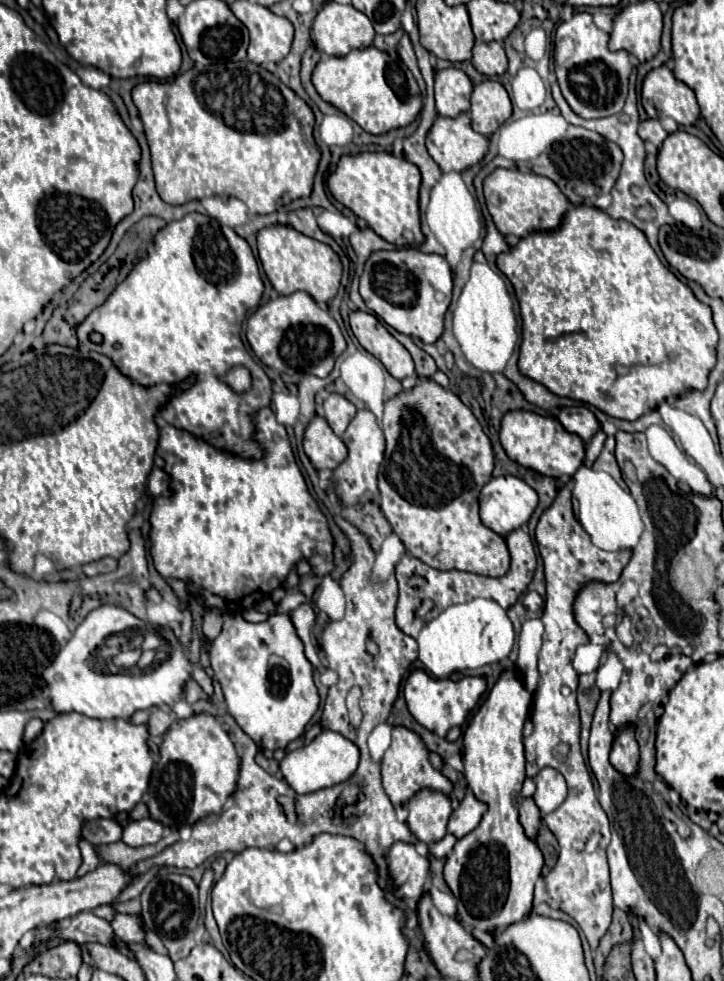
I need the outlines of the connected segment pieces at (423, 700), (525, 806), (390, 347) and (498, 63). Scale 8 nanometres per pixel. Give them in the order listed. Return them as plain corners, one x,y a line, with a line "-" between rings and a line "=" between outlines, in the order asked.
414,669
404,685
408,711
422,727
426,727
438,737
446,737
446,733
452,727
462,727
468,715
472,713
472,709
478,705
484,691
486,691
486,679
482,675
452,681
452,679
434,679
424,669
=
526,797
520,801
520,823
524,825
528,837
536,839
536,831
540,825
540,809
536,807
534,797
=
352,311
350,313
350,329
356,335
358,343
372,353
382,365
390,371
392,377
404,379
414,373
414,363
406,347
376,319
372,313
=
476,43
472,49
472,65
482,75
502,75
508,67
502,43

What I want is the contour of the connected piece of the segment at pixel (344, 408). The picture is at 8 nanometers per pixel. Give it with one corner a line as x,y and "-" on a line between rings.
330,393
324,399
324,417
338,437
342,437
344,429
348,427
354,415
356,415
356,407
346,397
338,393

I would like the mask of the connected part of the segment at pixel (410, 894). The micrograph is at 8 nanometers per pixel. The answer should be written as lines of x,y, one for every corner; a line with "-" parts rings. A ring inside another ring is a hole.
396,843
388,851
388,875
396,887
396,897
418,901
430,875
430,861
420,855
414,845

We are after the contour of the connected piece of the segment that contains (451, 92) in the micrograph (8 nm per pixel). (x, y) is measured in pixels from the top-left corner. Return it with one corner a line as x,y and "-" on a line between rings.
456,67
436,71
436,111
442,117
456,117
468,111
468,101
472,93
472,81
468,75

